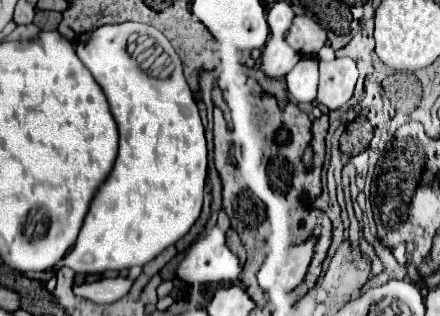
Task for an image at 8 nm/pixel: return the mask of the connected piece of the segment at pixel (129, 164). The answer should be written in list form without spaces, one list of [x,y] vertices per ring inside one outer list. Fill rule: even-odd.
[[[144,23],[102,25],[90,35],[88,41],[77,44],[76,54],[88,67],[88,71],[102,87],[108,99],[112,117],[120,131],[120,149],[118,149],[118,157],[112,173],[108,175],[106,183],[98,189],[90,205],[90,211],[84,219],[76,245],[60,261],[60,265],[66,265],[76,273],[104,273],[110,269],[122,271],[134,265],[146,265],[166,247],[182,239],[200,215],[202,199],[204,199],[206,167],[208,167],[208,147],[206,147],[202,119],[200,119],[196,101],[192,97],[192,91],[184,79],[180,57],[172,49],[170,41],[158,29]],[[128,33],[148,33],[158,41],[158,45],[162,45],[166,53],[172,53],[172,65],[174,65],[172,77],[166,77],[166,79],[148,77],[136,65],[136,61],[132,61],[132,57],[128,57],[128,53],[125,53]]]

